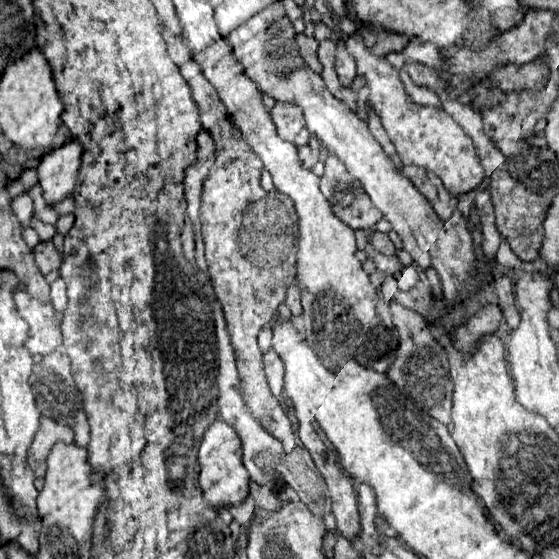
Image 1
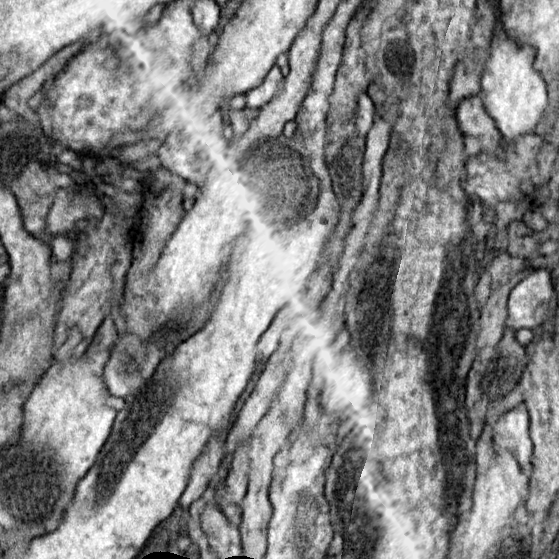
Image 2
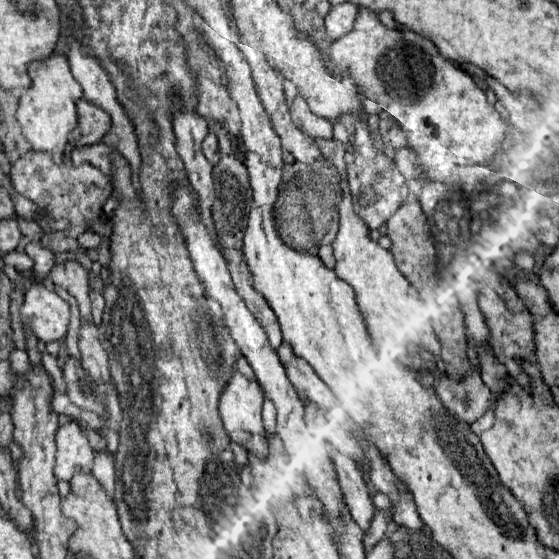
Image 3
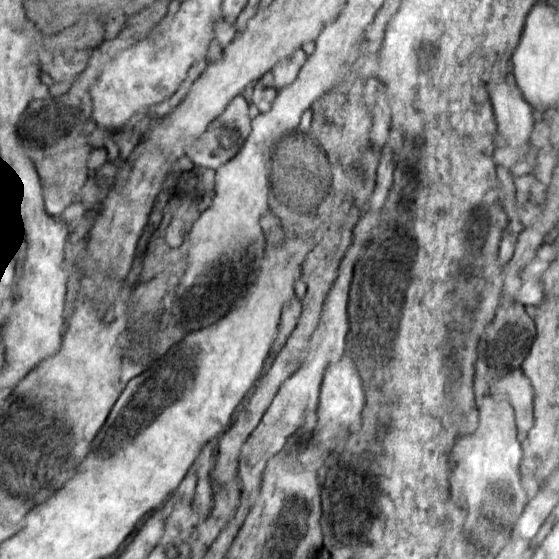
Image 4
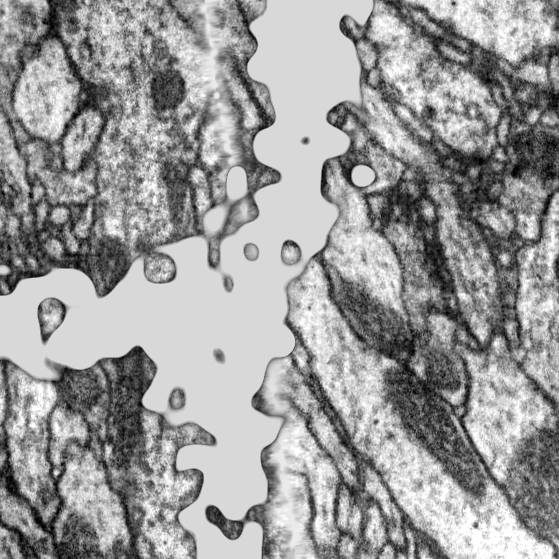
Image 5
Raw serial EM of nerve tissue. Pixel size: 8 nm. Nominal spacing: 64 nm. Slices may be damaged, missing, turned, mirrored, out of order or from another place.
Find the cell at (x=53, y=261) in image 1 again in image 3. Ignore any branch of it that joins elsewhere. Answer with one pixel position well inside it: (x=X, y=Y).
(x=45, y=260)

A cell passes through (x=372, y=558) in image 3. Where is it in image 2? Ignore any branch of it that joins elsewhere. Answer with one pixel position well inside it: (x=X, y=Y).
(x=224, y=542)

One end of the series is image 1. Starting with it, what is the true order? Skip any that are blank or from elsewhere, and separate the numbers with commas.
1, 4, 5, 2, 3

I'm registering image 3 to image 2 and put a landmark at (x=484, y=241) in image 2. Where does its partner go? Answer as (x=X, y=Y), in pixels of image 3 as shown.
(x=90, y=251)

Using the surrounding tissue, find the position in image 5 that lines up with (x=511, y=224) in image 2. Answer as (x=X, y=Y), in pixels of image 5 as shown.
(x=55, y=230)

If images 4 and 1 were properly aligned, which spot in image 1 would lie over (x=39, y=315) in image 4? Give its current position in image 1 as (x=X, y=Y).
(x=536, y=362)

